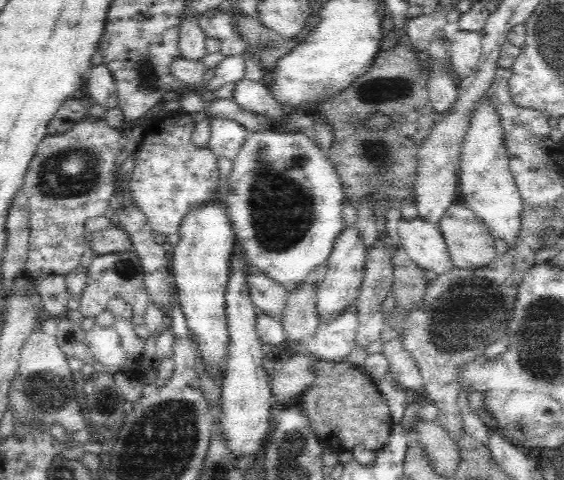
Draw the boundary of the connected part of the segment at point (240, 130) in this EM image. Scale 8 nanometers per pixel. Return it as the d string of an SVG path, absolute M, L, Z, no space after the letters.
M211 117L211 138L208 142L208 149L213 150L219 168L220 183L225 185L228 182L232 170L233 161L246 141L248 132L243 124L233 119L223 117Z

